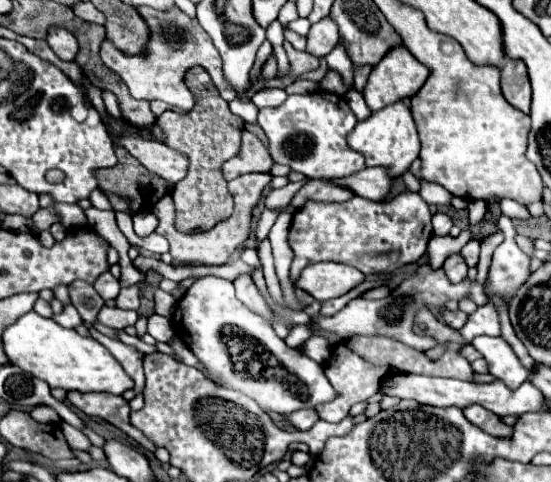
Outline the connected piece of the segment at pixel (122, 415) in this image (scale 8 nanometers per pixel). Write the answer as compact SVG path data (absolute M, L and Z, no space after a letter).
M70 391L68 401L76 409L86 413L88 417L100 417L100 419L112 423L114 427L122 429L126 435L130 435L134 441L138 441L144 449L156 451L156 445L146 435L142 435L142 431L138 431L136 427L130 425L130 405L128 405L128 401L124 397L110 395L110 393L78 393L78 391Z

